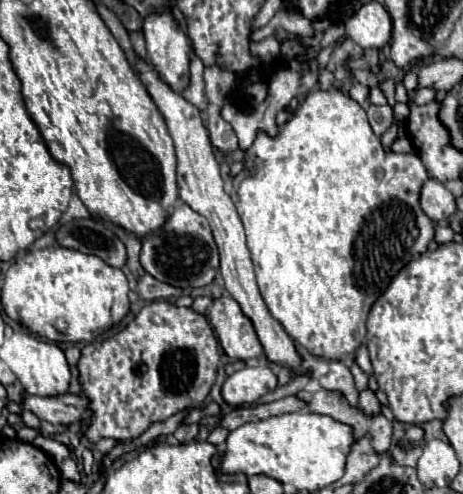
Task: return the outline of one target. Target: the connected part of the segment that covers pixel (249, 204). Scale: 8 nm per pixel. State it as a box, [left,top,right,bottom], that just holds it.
[231,89,435,359]

